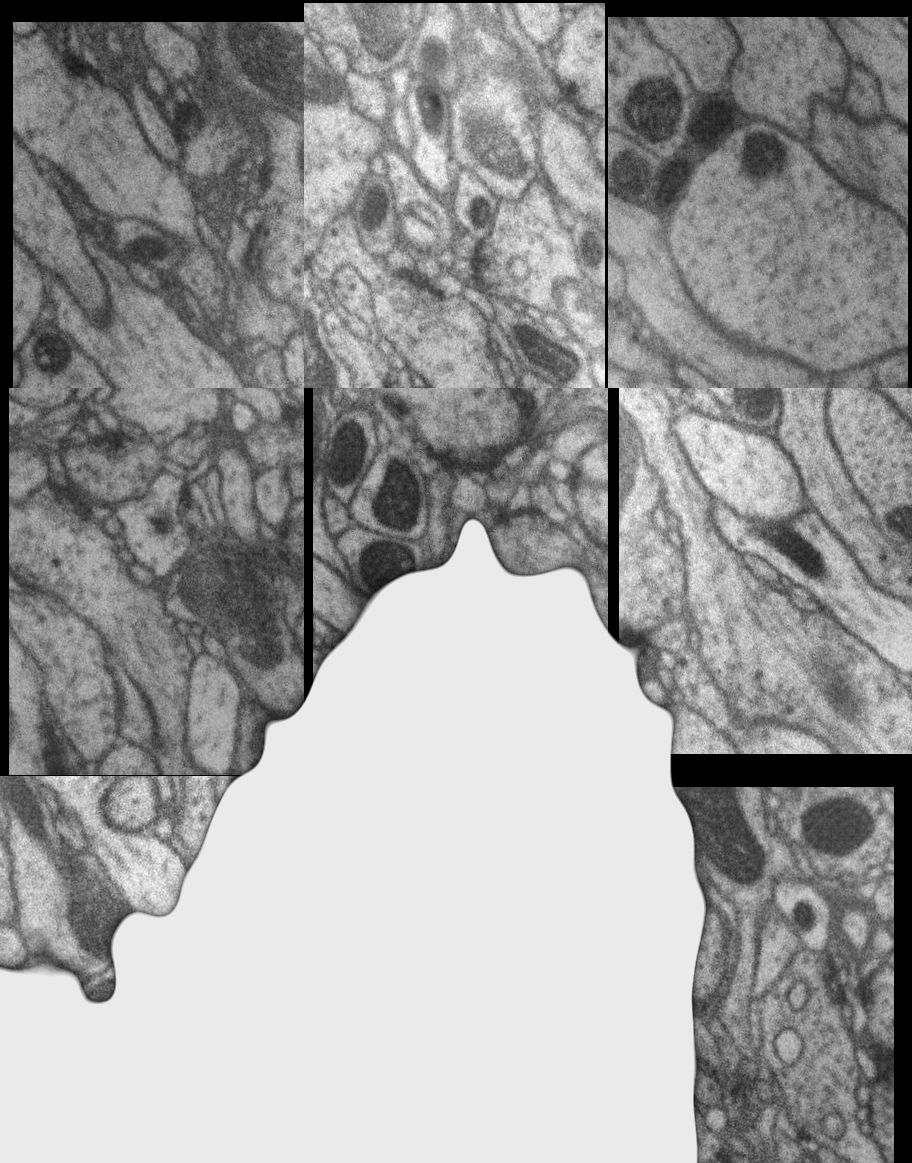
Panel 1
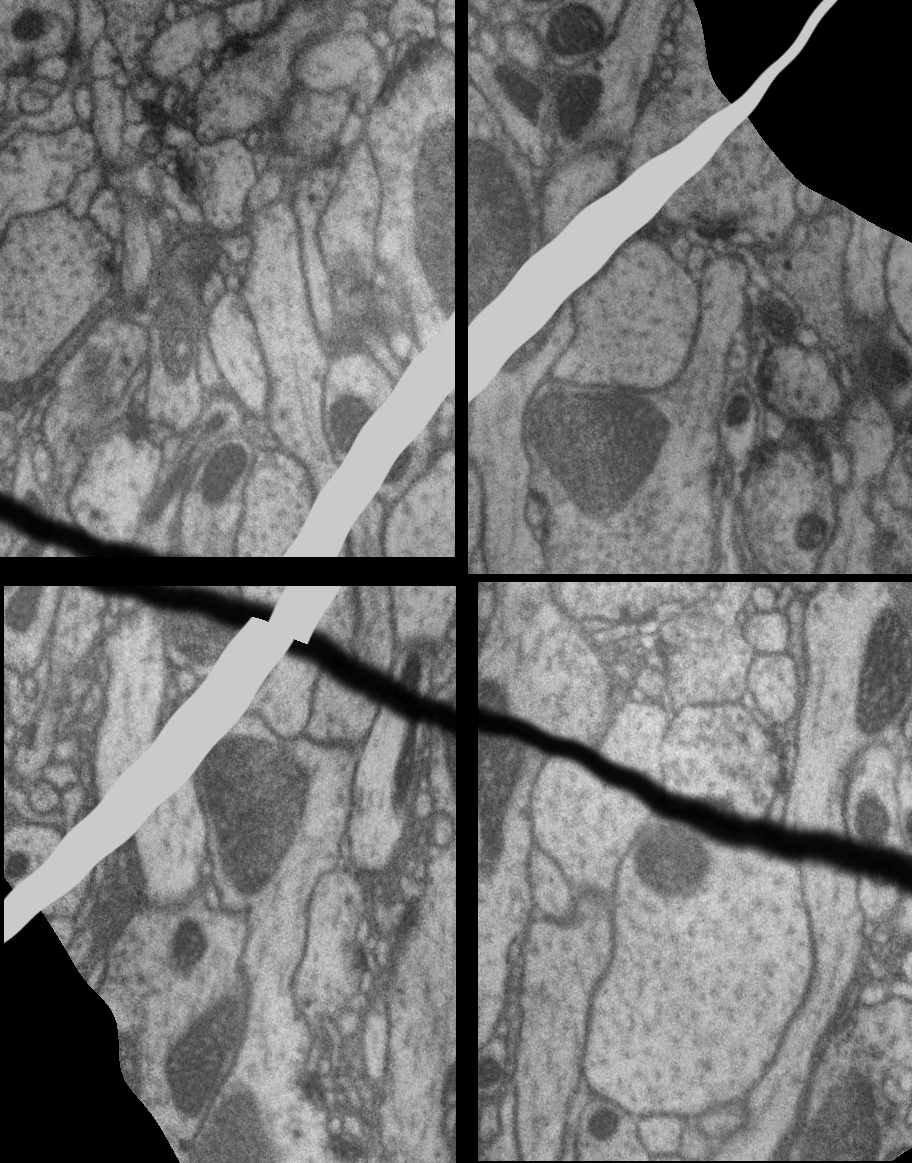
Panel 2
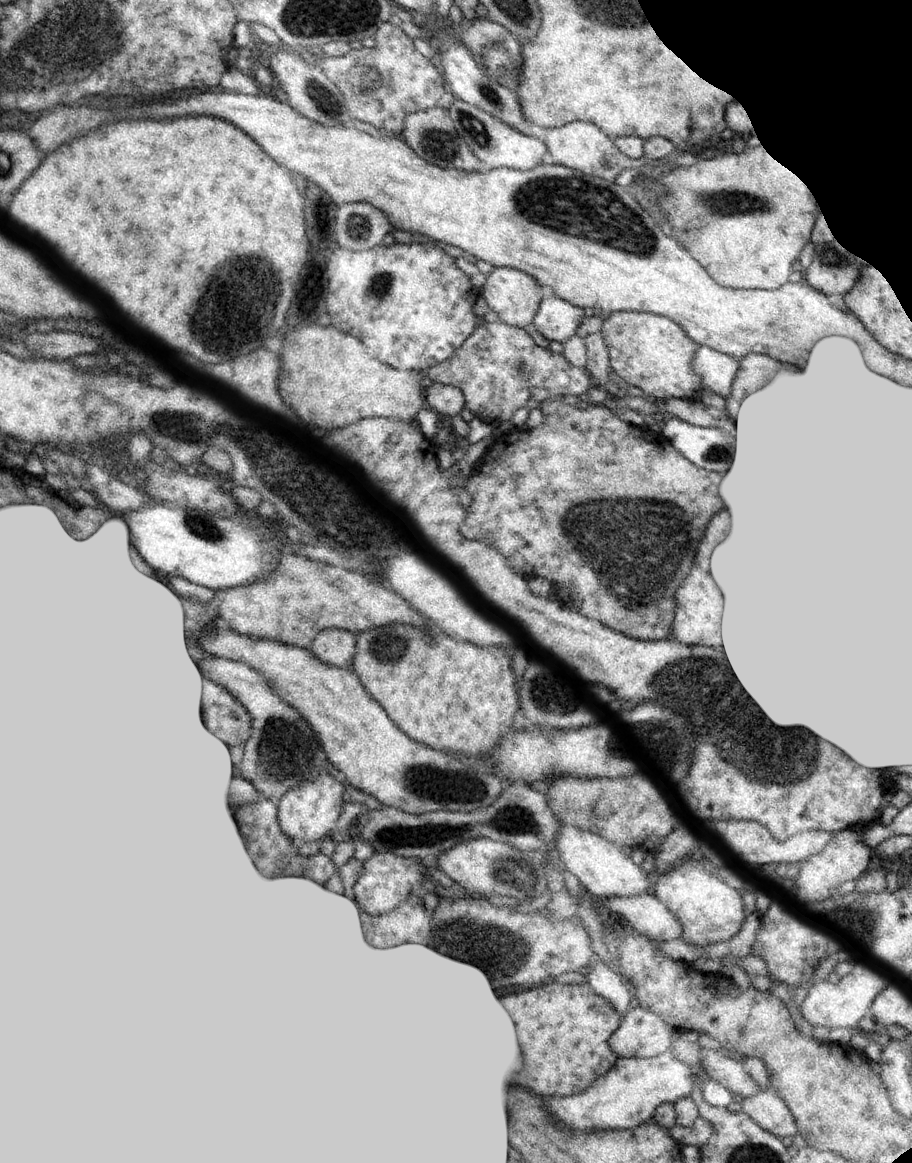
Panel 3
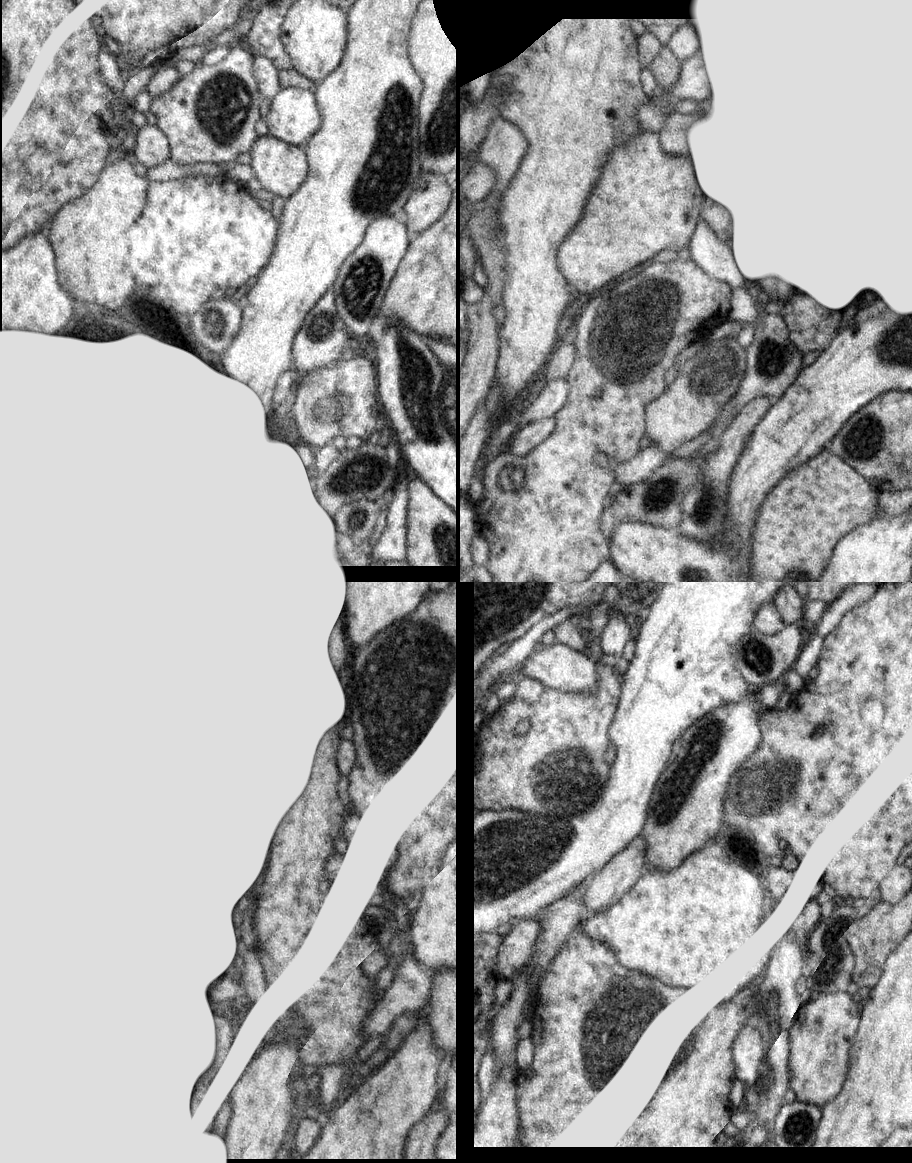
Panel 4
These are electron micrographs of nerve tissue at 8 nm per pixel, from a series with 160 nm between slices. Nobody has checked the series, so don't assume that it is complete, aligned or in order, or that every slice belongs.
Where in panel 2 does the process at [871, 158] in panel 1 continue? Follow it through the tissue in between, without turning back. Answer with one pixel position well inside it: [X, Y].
[562, 964]

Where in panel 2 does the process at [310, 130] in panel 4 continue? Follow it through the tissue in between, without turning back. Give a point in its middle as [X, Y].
[766, 633]

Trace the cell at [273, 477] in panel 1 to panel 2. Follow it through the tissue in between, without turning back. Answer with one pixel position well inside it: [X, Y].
[105, 211]

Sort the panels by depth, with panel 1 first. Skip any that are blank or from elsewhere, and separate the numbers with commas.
1, 2, 3, 4

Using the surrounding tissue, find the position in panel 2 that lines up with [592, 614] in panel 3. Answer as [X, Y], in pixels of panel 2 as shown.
[527, 462]

